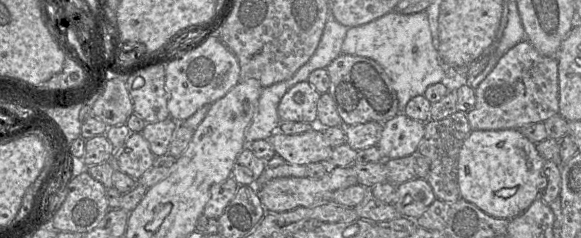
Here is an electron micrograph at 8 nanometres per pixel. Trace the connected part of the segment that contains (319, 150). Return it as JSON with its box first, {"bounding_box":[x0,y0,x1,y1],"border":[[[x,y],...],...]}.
{"bounding_box":[267,126,333,165],"border":[[[318,126],[300,134],[285,134],[276,130],[267,140],[275,152],[290,164],[307,165],[314,162],[328,164],[333,150],[324,140],[322,128]]]}

